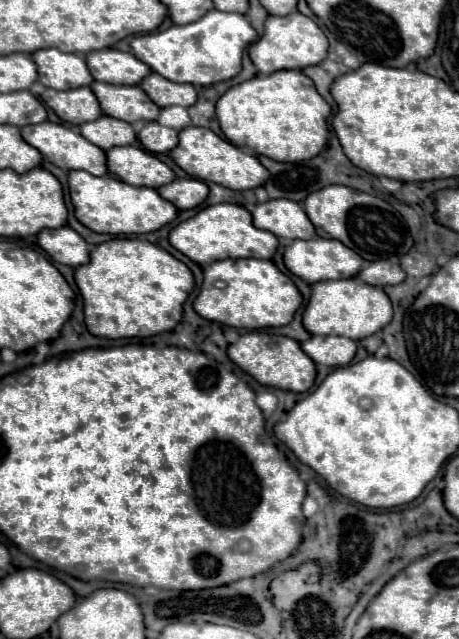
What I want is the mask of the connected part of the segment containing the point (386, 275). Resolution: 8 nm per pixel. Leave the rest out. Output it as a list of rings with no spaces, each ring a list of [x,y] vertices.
[[[377,260],[367,264],[359,274],[359,280],[371,286],[387,286],[387,284],[401,284],[405,280],[405,272],[399,264],[389,260]]]

